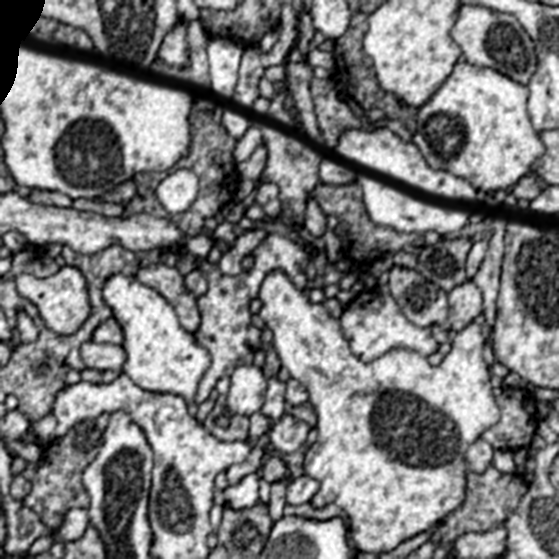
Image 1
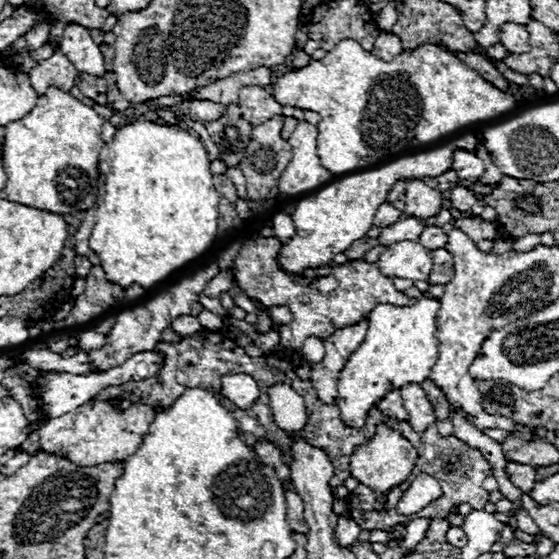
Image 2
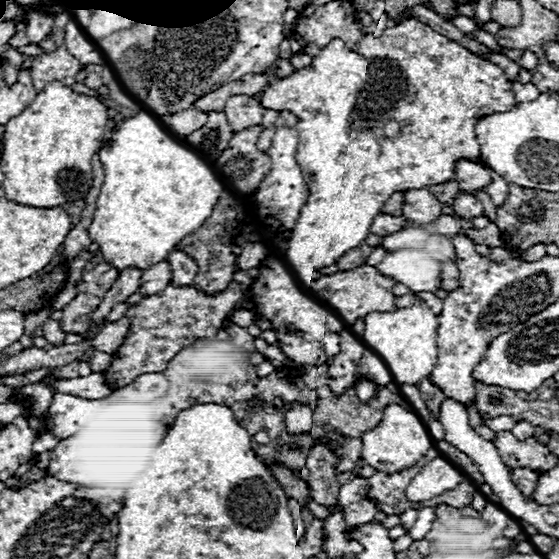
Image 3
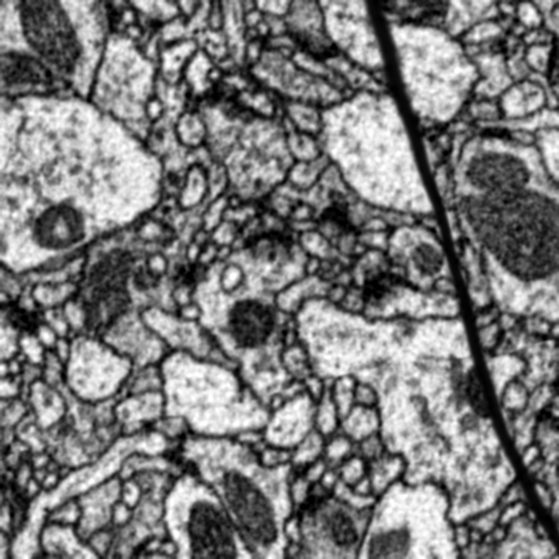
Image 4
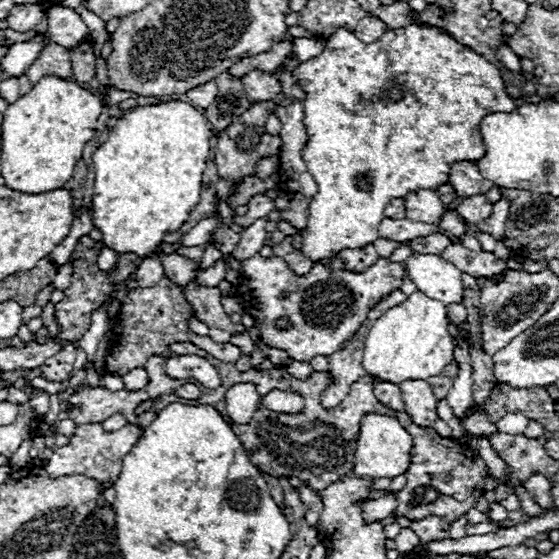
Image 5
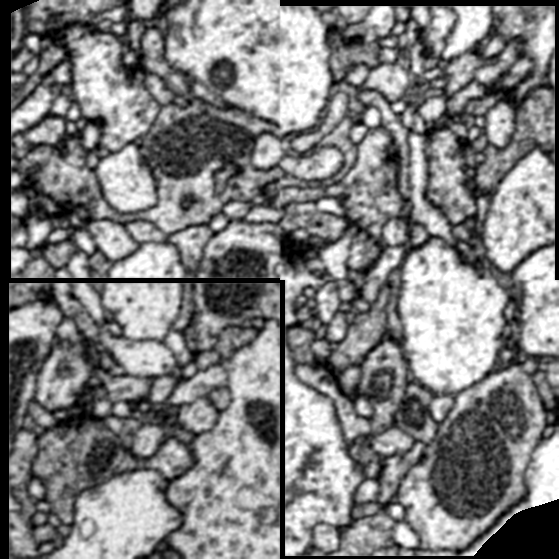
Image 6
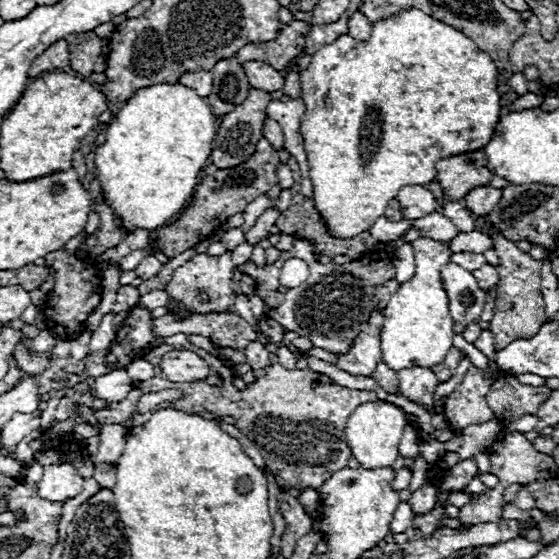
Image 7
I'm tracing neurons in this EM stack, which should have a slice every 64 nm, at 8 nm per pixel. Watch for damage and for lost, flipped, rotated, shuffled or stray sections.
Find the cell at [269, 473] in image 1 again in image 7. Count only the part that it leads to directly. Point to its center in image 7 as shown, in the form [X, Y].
[482, 200]

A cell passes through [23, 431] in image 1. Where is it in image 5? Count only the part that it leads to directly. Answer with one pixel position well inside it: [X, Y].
[539, 485]

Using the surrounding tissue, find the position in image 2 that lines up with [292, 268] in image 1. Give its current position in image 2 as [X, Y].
[265, 251]

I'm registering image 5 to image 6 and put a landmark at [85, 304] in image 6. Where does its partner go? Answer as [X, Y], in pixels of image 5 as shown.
[469, 355]

